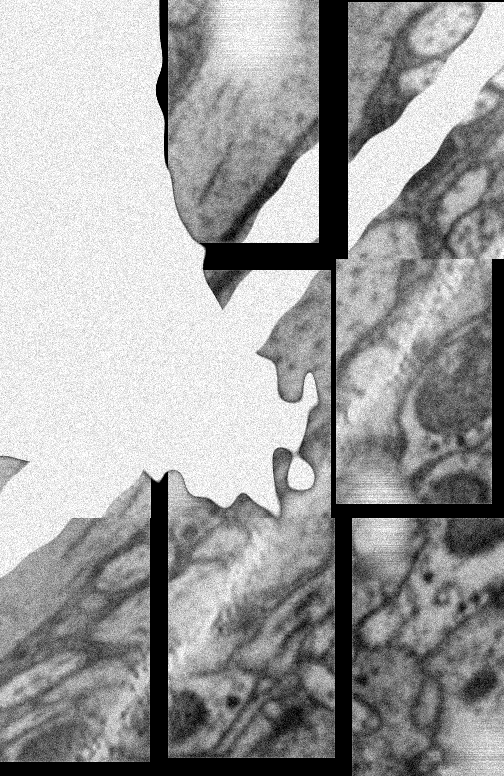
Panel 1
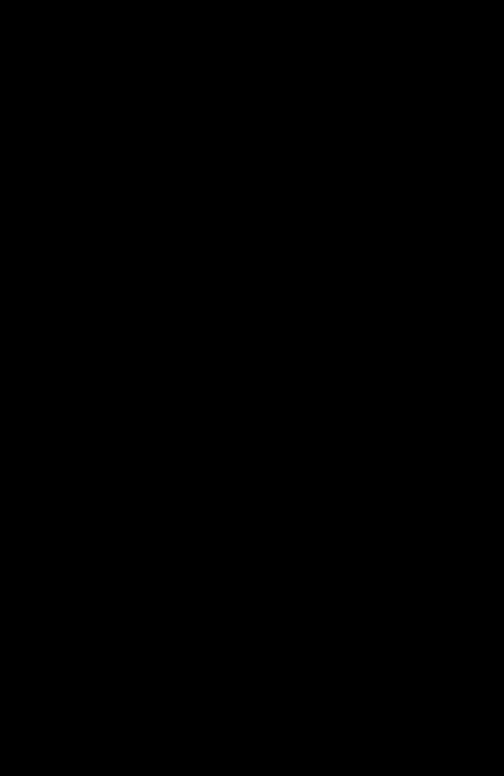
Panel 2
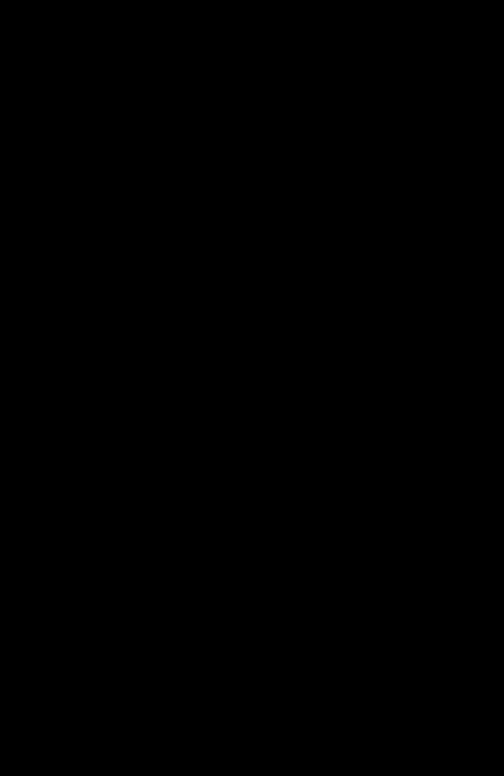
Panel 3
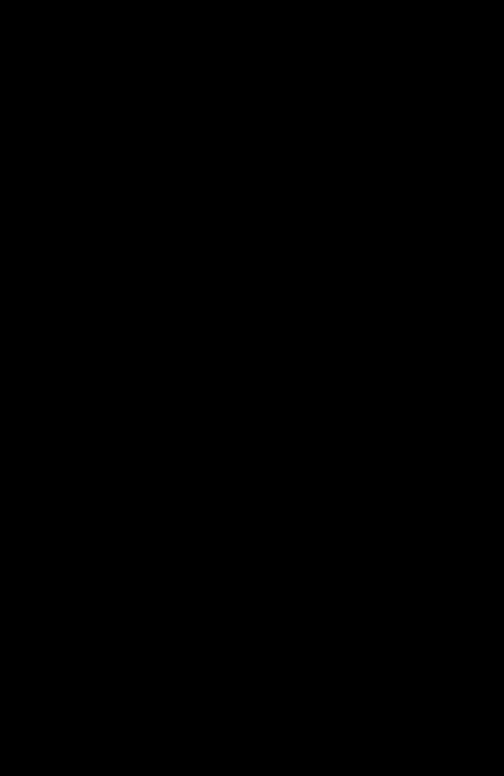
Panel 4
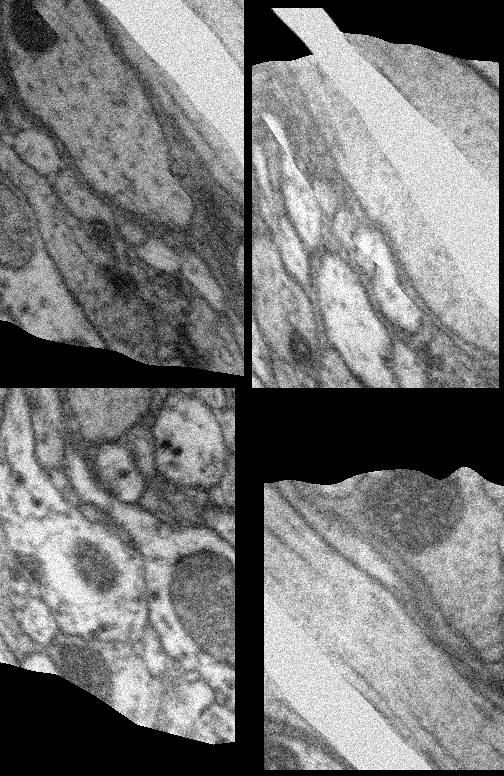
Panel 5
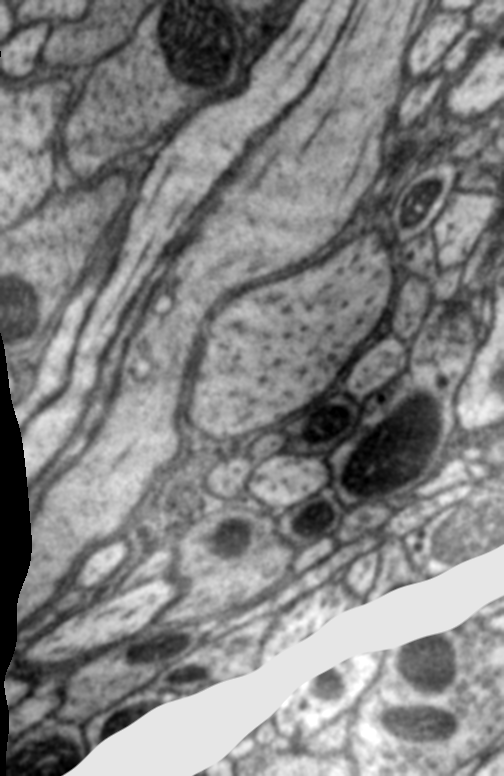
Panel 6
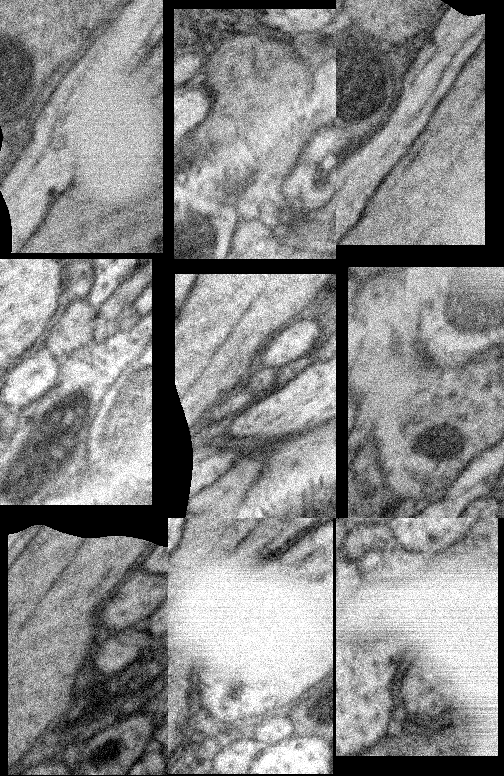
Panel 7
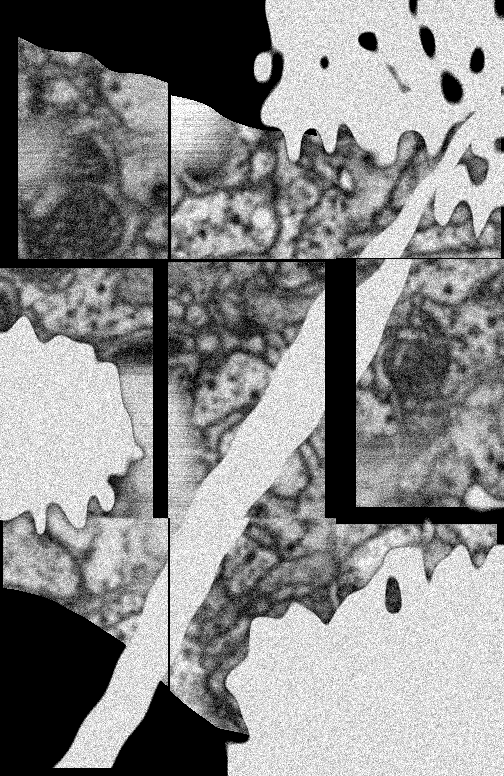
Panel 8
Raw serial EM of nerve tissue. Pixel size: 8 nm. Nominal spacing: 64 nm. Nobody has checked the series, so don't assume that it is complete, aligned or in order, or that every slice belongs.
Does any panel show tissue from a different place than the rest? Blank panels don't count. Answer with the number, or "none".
8

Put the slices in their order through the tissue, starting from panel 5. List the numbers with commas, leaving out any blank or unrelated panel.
5, 1, 7, 6

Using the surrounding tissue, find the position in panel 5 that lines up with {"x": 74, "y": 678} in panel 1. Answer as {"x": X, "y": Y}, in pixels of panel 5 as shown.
{"x": 290, "y": 214}

